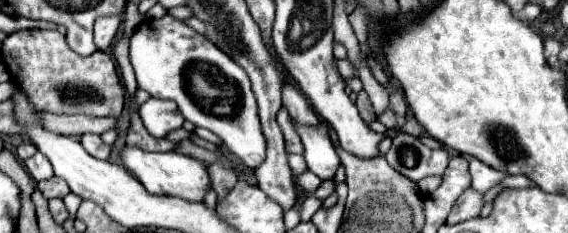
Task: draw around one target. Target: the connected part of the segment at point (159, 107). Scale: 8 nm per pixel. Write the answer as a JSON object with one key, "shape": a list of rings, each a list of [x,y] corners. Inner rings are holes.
{"shape":[[[148,99],[146,103],[142,103],[140,117],[148,133],[158,139],[166,137],[174,129],[180,129],[184,123],[184,117],[178,113],[174,101],[160,101],[160,99]]]}

